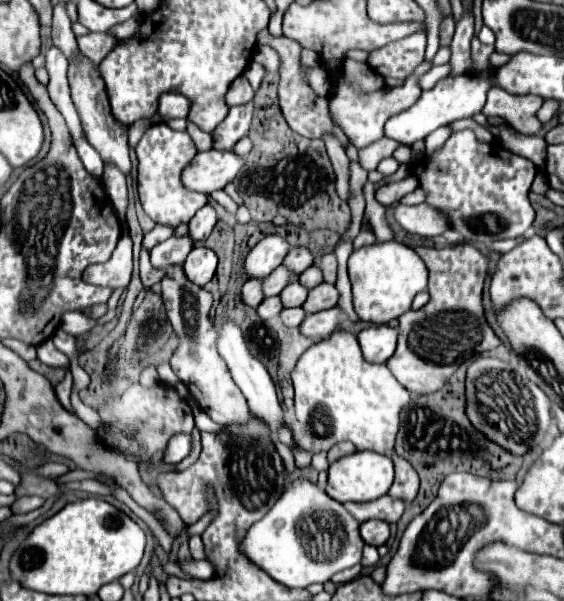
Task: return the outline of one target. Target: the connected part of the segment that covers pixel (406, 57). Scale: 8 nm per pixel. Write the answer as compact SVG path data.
M417 32L409 38L403 38L395 44L371 52L369 66L381 76L393 76L405 80L423 62L425 44L427 44L425 34Z

